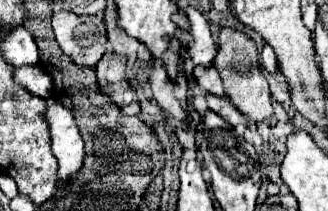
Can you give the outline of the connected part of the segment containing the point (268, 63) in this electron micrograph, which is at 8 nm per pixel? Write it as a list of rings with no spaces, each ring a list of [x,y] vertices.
[[[263,46],[263,50],[261,50],[261,68],[263,70],[267,70],[267,72],[271,72],[271,74],[275,74],[275,66],[277,66],[277,60],[275,60],[275,52],[273,52],[273,48],[271,46]]]

